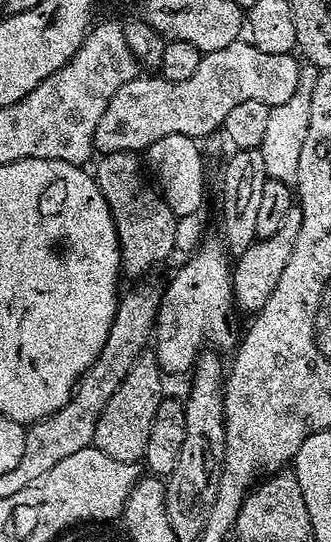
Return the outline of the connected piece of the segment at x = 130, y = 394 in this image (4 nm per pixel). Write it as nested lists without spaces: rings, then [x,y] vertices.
[[[147,351],[128,371],[128,379],[116,387],[116,395],[108,399],[108,407],[100,415],[100,423],[96,423],[96,435],[93,448],[104,451],[112,459],[141,462],[144,458],[144,447],[148,447],[148,434],[152,431],[152,419],[156,419],[156,407],[160,407],[164,396],[162,390],[164,374],[158,365],[153,352]]]

